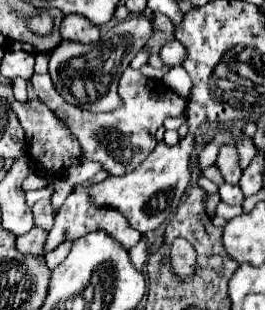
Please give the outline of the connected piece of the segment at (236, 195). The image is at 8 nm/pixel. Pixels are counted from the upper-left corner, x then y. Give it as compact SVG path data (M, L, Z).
M223 183L219 185L219 195L221 195L221 201L227 203L227 205L241 205L243 203L243 191L239 185L229 185L229 183Z

